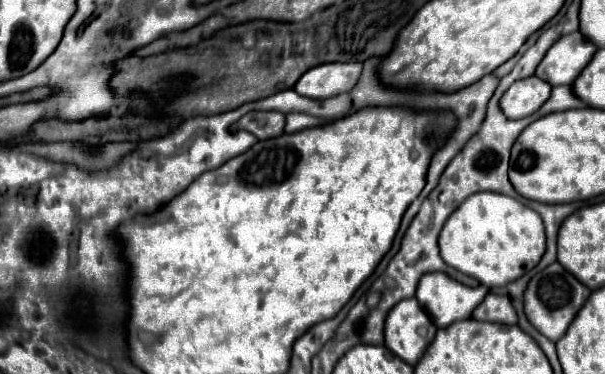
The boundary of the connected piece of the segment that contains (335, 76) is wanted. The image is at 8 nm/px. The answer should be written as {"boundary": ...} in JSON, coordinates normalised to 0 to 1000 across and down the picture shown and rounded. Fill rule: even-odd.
{"boundary":[[[534,168],[511,184],[484,233],[514,265],[554,259],[577,243],[597,201],[597,168]]]}

